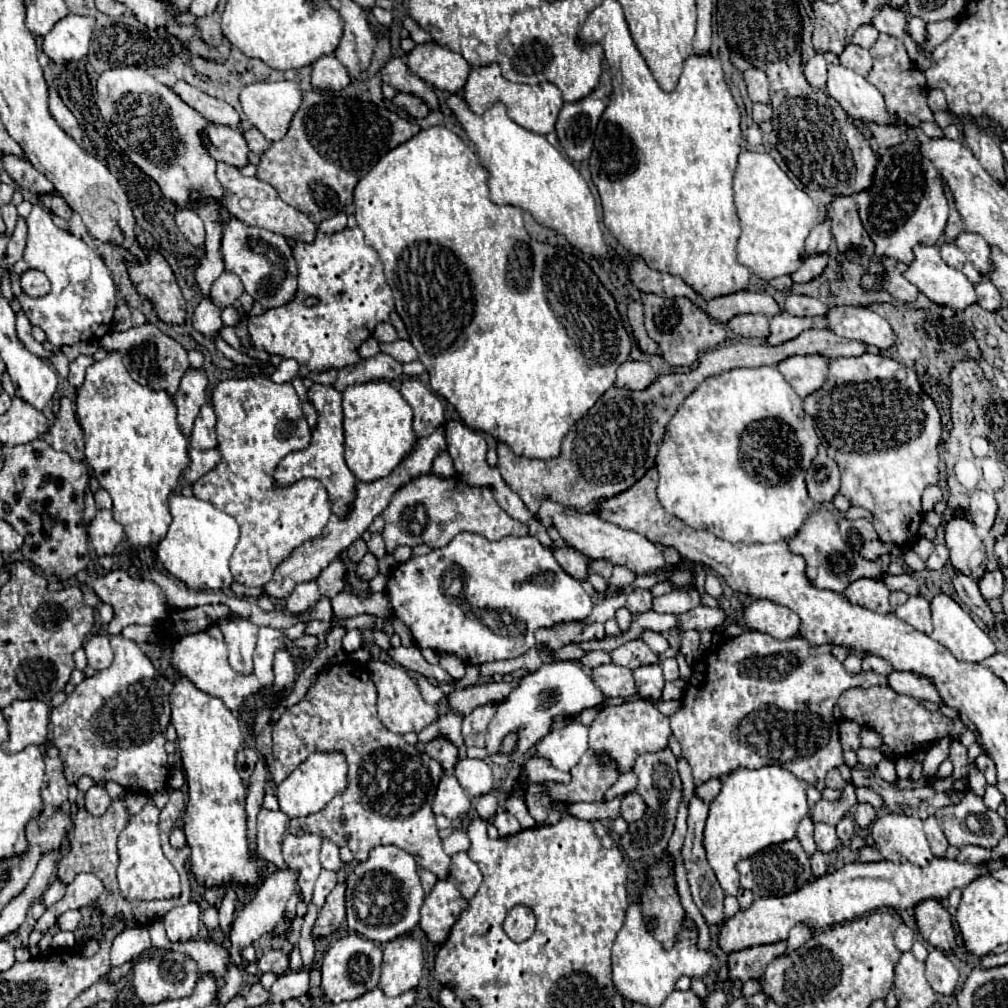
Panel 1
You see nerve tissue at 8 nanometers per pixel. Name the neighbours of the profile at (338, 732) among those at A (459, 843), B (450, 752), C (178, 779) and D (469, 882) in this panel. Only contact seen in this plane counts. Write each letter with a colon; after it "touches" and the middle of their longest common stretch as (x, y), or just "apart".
A: touches (445, 851)
B: touches (435, 759)
C: apart
D: touches (449, 866)

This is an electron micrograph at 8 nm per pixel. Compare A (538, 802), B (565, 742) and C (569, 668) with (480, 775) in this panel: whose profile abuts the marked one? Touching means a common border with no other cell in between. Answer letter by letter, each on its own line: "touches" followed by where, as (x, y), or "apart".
A: apart
B: apart
C: touches (488, 762)

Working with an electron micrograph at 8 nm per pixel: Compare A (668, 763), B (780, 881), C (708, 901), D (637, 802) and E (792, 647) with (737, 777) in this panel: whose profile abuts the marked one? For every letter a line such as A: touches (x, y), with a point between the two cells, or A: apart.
A: apart
B: touches (756, 853)
C: touches (707, 856)
D: apart
E: touches (768, 765)

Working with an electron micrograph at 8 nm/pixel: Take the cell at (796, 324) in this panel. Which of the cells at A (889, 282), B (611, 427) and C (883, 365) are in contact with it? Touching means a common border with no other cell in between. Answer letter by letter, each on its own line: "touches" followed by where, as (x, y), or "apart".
A: apart
B: touches (787, 341)
C: apart

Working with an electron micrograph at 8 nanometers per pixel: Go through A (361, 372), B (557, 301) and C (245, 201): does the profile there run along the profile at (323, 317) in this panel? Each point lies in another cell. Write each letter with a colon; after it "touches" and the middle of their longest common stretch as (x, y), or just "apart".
A: touches (351, 364)
B: touches (381, 263)
C: touches (306, 241)

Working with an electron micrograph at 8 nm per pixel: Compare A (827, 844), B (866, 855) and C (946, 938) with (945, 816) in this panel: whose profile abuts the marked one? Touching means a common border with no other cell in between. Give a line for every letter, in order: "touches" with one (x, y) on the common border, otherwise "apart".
A: apart
B: apart
C: apart

